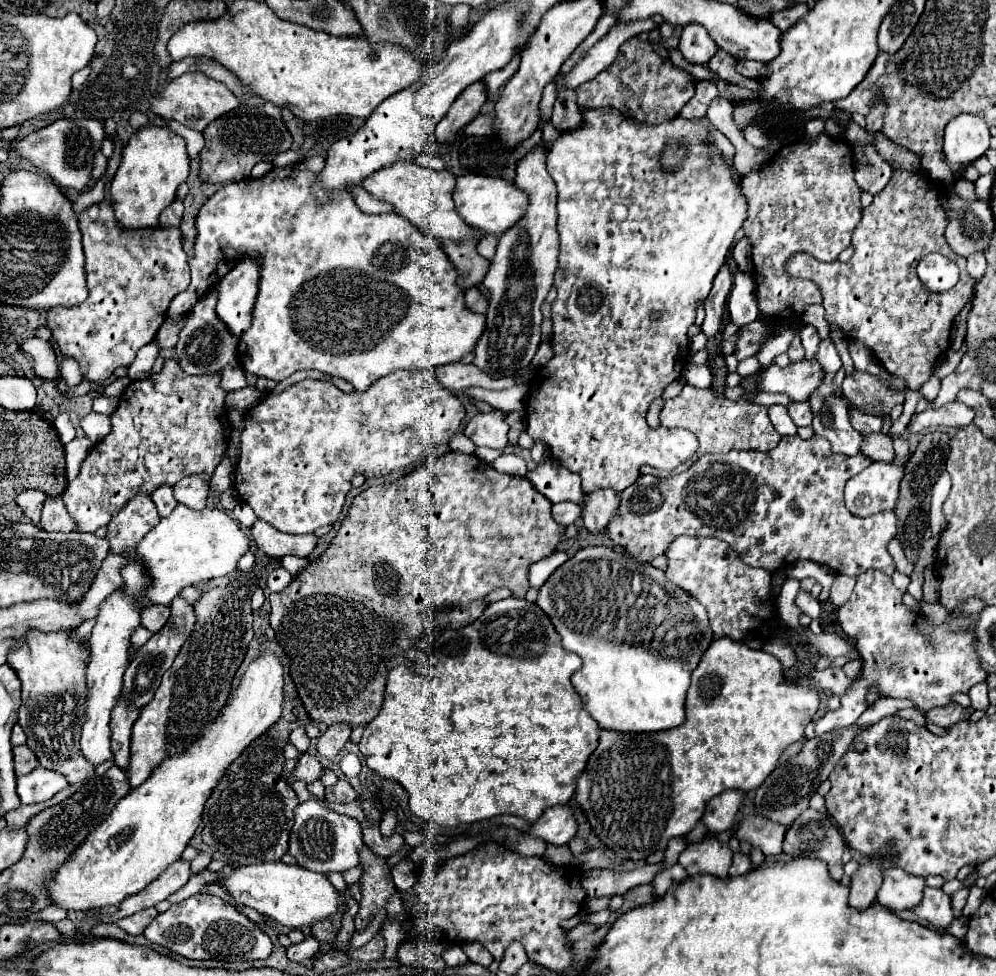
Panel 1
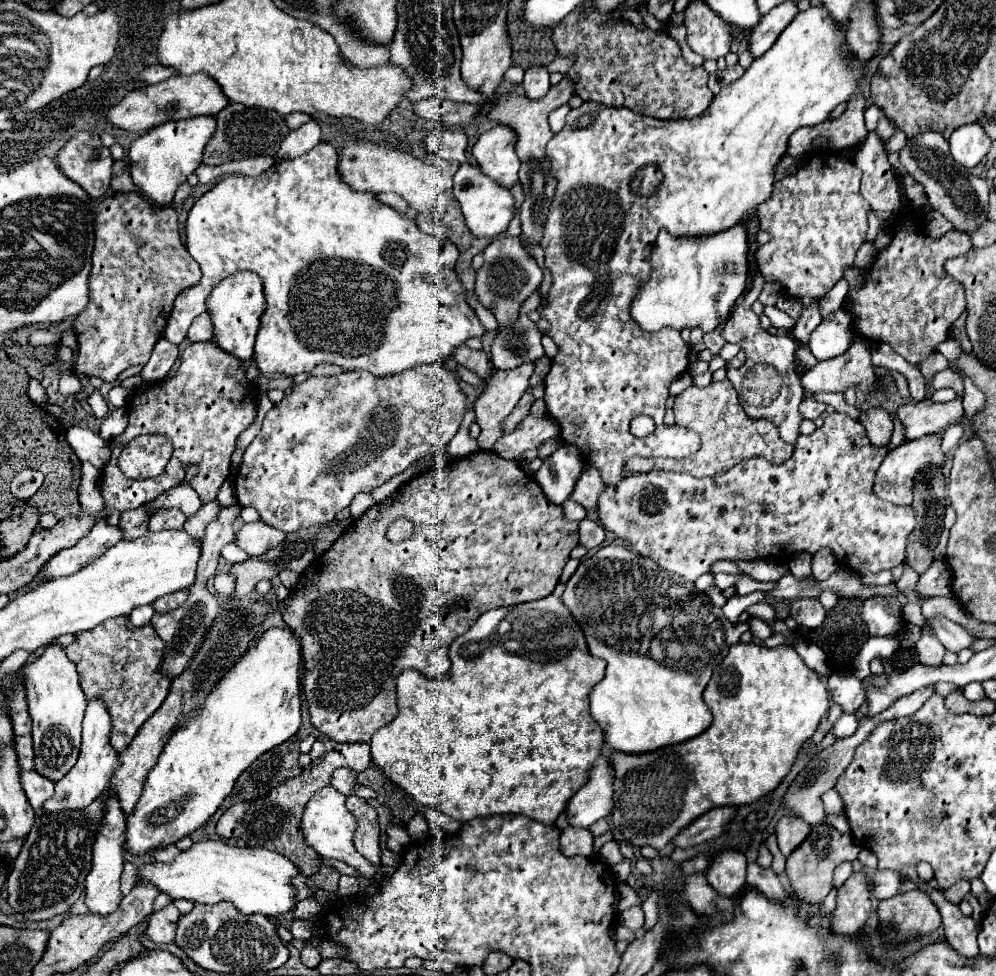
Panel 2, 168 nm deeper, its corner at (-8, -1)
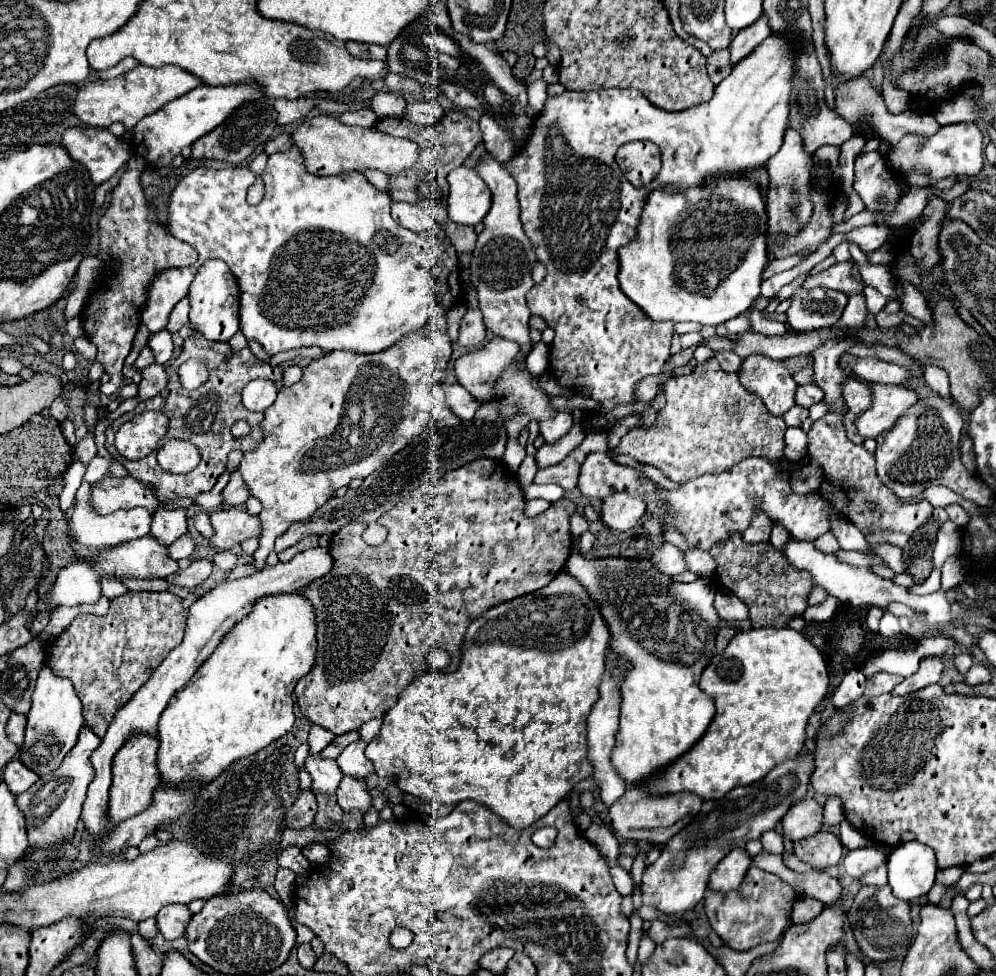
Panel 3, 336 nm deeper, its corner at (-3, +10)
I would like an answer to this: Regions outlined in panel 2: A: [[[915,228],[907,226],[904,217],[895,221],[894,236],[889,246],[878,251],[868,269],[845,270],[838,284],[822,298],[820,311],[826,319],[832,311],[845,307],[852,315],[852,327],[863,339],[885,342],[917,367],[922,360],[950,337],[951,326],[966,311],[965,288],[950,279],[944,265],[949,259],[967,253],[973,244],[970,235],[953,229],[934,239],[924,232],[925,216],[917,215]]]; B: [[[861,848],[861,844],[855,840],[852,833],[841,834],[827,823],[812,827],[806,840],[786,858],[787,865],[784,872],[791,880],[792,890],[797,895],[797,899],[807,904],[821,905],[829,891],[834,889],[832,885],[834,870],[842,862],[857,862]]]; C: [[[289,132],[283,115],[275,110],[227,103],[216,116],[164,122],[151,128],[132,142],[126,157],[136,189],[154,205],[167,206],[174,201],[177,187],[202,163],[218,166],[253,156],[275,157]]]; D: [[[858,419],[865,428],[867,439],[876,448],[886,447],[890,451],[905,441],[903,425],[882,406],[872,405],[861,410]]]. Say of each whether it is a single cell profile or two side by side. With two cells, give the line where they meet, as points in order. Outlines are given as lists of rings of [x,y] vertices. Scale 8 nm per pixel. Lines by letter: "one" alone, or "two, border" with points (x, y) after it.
A: two, border (842, 279), (847, 282), (844, 306)
B: one
C: two, border (216, 116), (213, 134), (201, 152), (202, 162)
D: two, border (893, 416), (893, 432), (886, 447)

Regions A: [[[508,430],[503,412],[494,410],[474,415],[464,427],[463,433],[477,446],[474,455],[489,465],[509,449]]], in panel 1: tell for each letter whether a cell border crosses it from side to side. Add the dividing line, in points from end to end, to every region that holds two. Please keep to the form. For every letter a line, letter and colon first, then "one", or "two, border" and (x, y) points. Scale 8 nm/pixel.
A: two, border (477, 447), (490, 446), (504, 451)

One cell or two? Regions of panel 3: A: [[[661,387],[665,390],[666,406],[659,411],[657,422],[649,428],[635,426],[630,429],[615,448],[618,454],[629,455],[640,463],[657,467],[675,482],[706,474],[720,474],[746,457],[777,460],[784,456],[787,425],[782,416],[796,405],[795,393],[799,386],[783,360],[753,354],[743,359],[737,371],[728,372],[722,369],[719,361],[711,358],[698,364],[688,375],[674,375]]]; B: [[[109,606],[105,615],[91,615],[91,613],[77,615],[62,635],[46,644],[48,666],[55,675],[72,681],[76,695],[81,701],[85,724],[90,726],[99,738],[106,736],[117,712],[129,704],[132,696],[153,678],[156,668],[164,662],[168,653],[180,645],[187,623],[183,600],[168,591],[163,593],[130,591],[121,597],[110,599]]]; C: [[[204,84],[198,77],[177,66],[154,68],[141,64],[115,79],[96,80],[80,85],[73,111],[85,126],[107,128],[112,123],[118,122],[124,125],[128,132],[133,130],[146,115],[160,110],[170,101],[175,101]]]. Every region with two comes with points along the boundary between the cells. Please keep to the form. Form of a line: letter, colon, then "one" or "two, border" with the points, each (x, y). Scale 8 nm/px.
A: two, border (735, 371), (738, 382), (748, 392), (756, 395), (771, 415), (781, 417)
B: one
C: one

